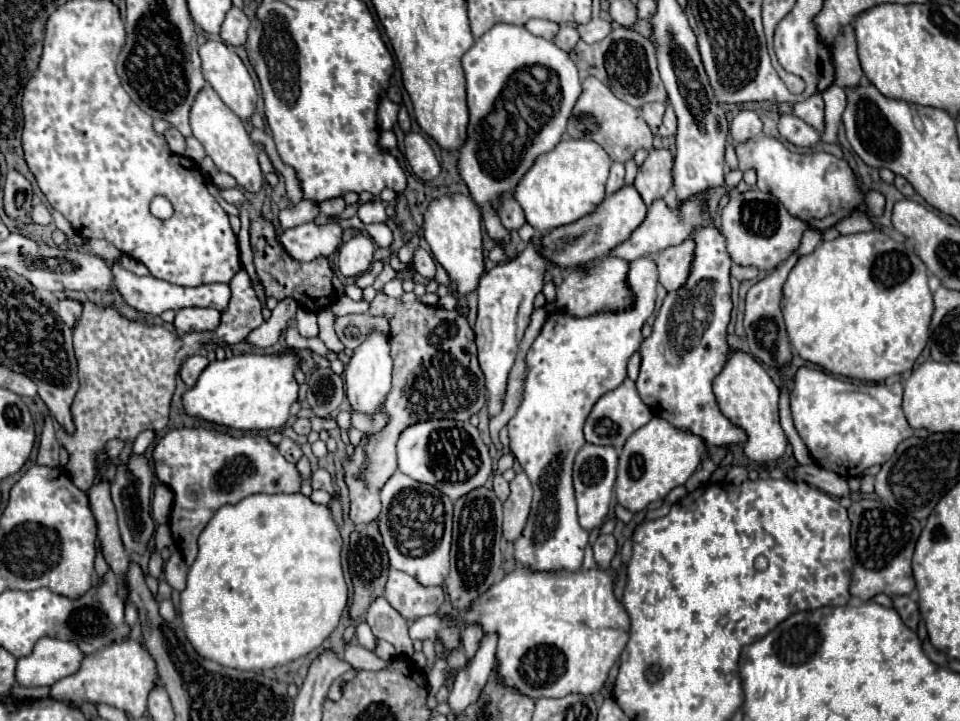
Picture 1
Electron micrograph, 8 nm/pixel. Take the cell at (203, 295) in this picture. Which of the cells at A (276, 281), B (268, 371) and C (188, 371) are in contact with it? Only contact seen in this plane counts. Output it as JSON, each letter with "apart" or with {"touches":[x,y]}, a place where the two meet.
{"A":"apart","B":"apart","C":"apart"}

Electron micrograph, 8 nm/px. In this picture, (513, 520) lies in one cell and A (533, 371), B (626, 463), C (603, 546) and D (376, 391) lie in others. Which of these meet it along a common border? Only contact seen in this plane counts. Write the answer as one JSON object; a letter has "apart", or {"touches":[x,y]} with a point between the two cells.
{"A":{"touches":[531,503]},"B":"apart","C":"apart","D":"apart"}

